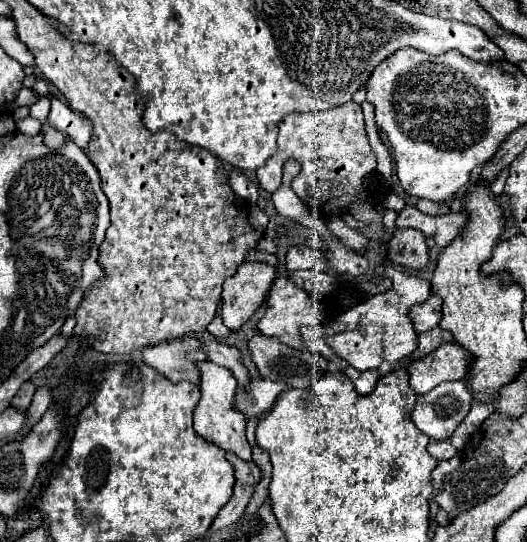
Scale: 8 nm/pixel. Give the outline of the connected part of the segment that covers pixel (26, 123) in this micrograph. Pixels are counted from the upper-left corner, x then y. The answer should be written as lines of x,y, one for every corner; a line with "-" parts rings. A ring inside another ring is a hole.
30,116
22,120
16,120
16,130
22,133
30,133
27,135
34,136
38,134
39,121
31,118

